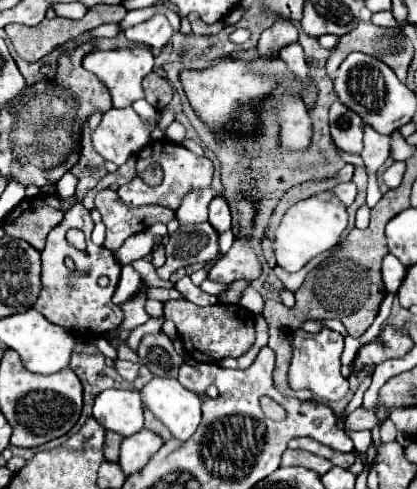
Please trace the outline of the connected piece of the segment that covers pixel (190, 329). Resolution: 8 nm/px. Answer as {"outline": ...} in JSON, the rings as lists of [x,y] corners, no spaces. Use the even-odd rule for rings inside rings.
{"outline":[[[179,299],[165,303],[165,317],[177,325],[185,353],[199,363],[217,363],[225,357],[241,357],[255,343],[255,315],[241,305],[217,303],[211,307],[199,307],[187,299]]]}

